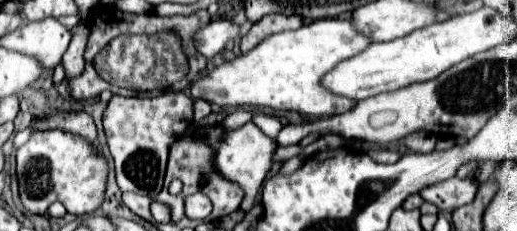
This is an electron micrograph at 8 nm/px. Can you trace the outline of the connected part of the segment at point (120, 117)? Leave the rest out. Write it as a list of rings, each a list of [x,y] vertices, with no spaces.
[[[170,92],[156,98],[112,96],[104,110],[102,122],[120,190],[134,192],[140,196],[158,196],[164,182],[170,146],[180,136],[184,136],[192,120],[194,100],[184,92]]]

